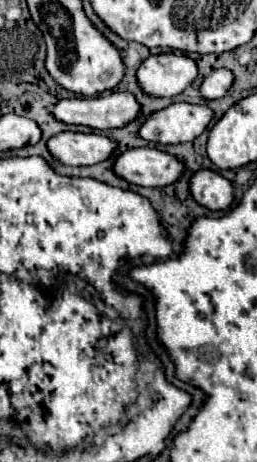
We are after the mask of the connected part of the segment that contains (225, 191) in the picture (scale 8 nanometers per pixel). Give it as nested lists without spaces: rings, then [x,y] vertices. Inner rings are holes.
[[[209,168],[193,172],[189,180],[189,190],[195,202],[209,210],[225,210],[233,202],[231,182]]]

